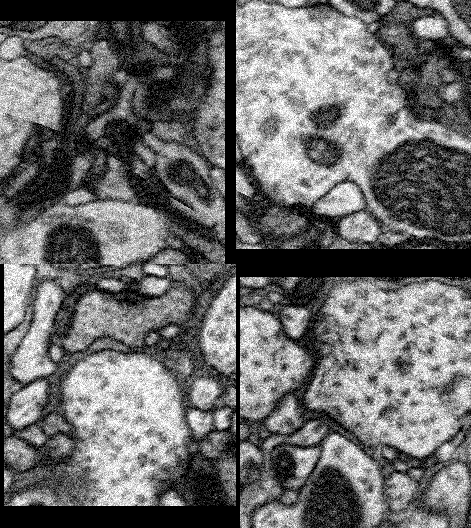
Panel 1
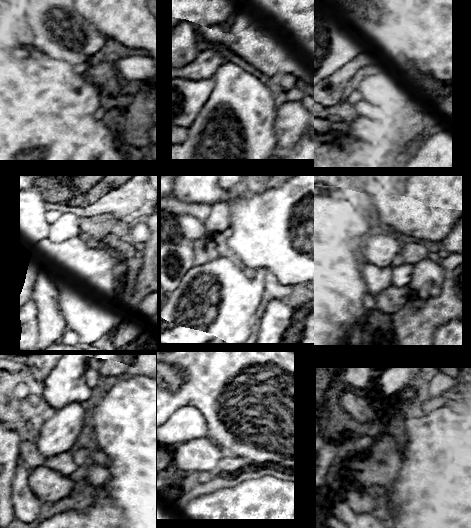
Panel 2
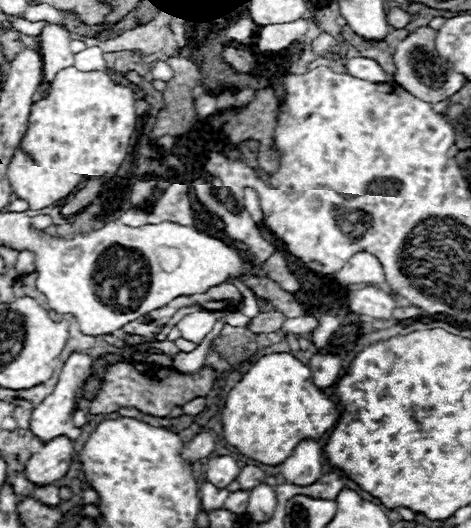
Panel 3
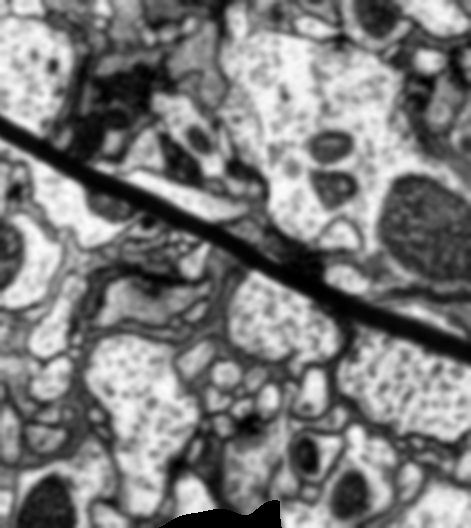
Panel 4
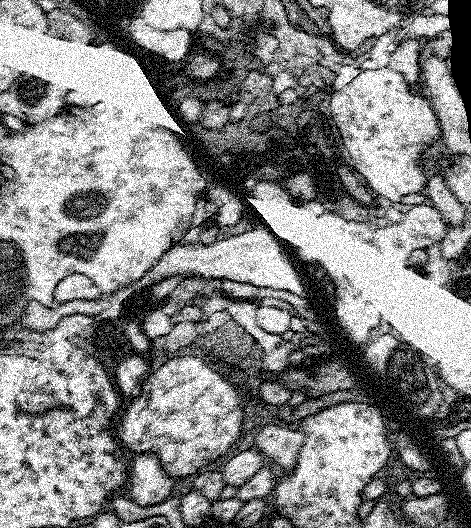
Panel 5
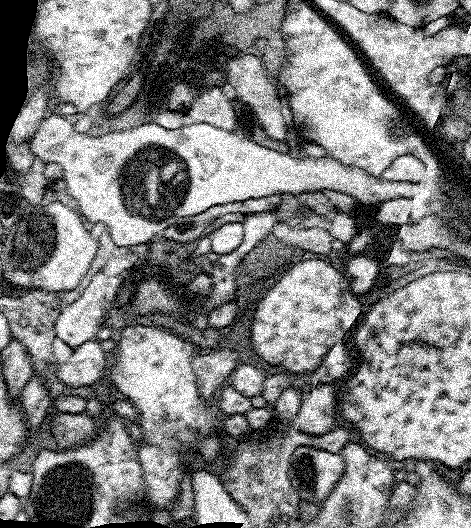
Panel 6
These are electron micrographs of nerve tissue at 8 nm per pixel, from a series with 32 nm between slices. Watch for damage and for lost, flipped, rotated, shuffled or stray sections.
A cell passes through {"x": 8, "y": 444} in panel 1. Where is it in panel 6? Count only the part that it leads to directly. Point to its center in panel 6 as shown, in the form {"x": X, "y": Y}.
{"x": 68, "y": 430}

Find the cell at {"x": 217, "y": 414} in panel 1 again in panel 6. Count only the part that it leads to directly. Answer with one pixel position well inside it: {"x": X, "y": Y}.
{"x": 257, "y": 418}

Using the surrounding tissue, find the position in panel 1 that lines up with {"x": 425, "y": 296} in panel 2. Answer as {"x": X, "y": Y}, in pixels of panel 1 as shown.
{"x": 244, "y": 478}

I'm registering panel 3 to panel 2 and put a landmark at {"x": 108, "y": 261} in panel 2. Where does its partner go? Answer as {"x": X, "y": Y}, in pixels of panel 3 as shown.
{"x": 129, "y": 95}

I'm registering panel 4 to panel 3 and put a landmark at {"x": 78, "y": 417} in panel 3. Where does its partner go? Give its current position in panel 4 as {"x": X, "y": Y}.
{"x": 75, "y": 337}

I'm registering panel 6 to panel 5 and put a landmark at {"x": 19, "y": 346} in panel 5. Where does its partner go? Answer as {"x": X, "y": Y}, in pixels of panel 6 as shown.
{"x": 439, "y": 264}

